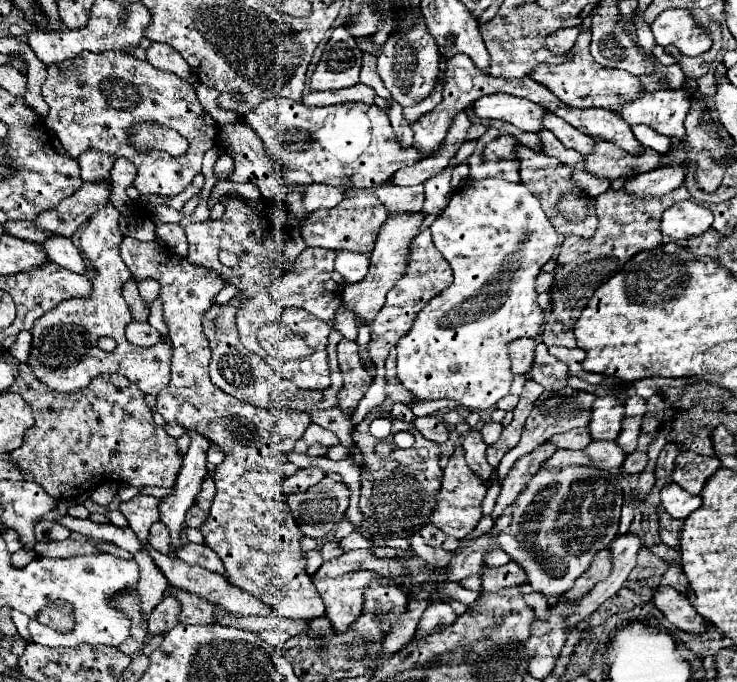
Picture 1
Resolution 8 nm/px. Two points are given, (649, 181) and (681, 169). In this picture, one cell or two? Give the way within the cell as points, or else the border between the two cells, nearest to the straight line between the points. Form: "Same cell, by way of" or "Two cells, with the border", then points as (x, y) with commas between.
Same cell, by way of (654, 187)

